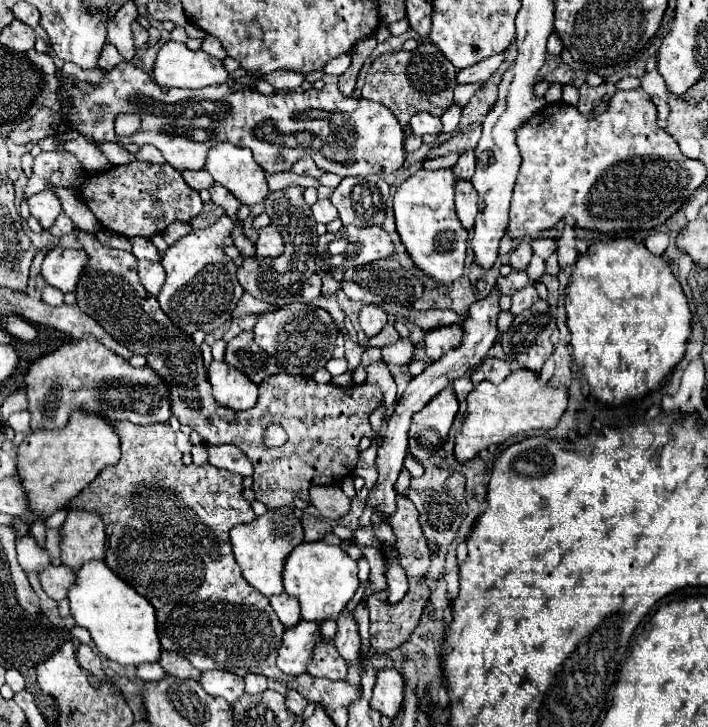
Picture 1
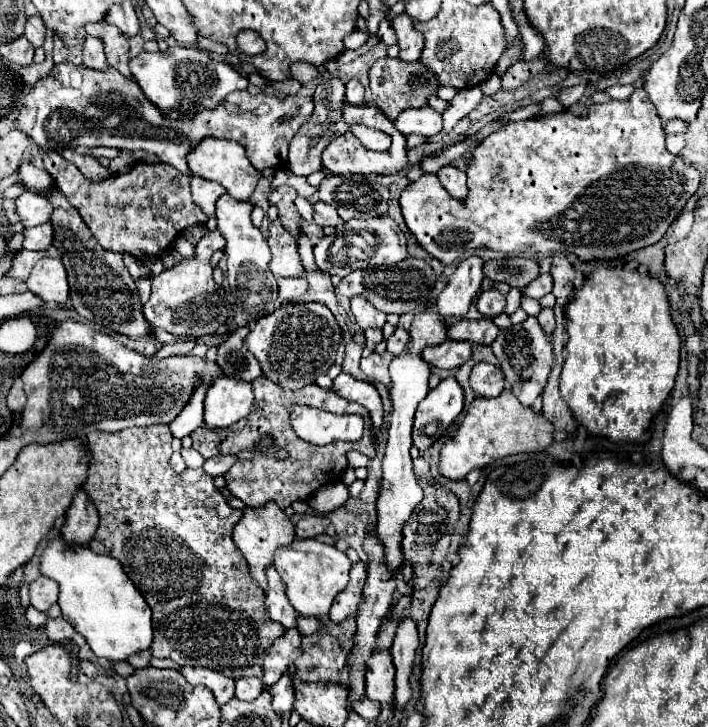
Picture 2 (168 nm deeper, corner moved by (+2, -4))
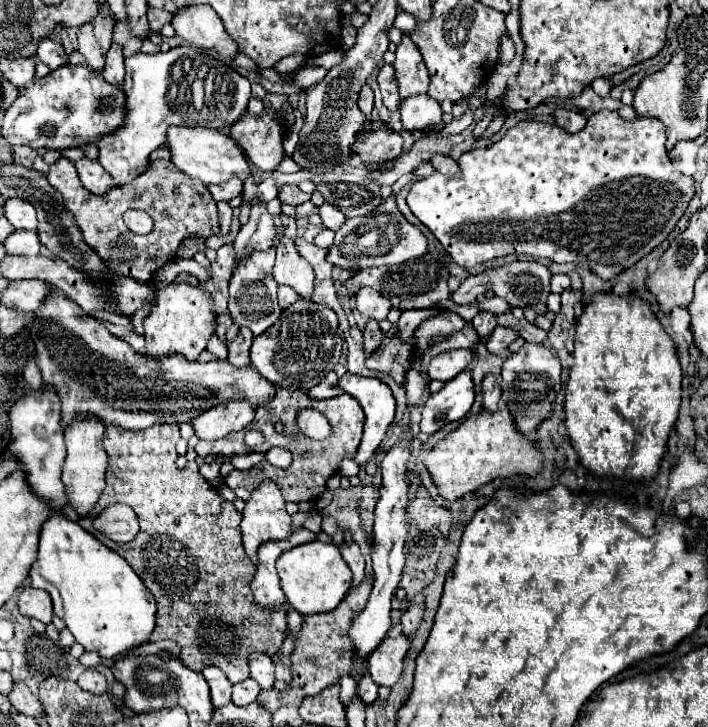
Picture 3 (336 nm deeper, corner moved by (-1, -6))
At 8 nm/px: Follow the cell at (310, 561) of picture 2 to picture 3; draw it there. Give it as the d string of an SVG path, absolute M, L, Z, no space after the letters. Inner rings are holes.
M318 539L282 553L282 557L278 557L276 561L276 569L288 603L292 605L292 609L296 609L302 615L328 613L330 609L336 609L338 603L348 593L350 581L352 581L350 567L342 559L340 549L332 543L328 545Z

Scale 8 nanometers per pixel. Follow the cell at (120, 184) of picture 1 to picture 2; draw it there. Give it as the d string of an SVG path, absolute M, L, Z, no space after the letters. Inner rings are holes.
M45 151L43 163L45 163L47 173L53 177L55 187L79 211L85 225L91 229L93 237L99 241L99 245L103 249L109 249L115 253L129 253L137 259L141 259L145 255L161 257L171 247L171 243L181 235L183 229L187 229L189 225L205 225L207 223L207 215L191 197L191 189L189 189L191 175L177 171L169 163L155 163L155 165L137 163L129 173L113 175L113 177L105 179L103 183L91 183L89 179L83 179L83 175L79 175L79 169L73 163L69 163L67 159L63 159L63 155L57 151Z

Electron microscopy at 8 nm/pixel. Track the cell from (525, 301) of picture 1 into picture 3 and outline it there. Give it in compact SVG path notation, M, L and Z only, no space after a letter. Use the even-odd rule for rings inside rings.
M552 275L552 279L550 279L550 289L552 289L552 293L562 293L562 291L568 289L568 287L570 287L568 275Z

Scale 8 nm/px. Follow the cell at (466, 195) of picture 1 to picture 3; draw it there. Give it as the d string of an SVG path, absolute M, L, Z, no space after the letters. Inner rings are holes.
M434 155L434 157L430 159L430 163L432 163L432 167L434 167L438 173L442 173L442 175L446 175L446 177L454 177L454 175L458 175L458 171L460 171L458 163L456 163L452 157L448 157L448 155Z

